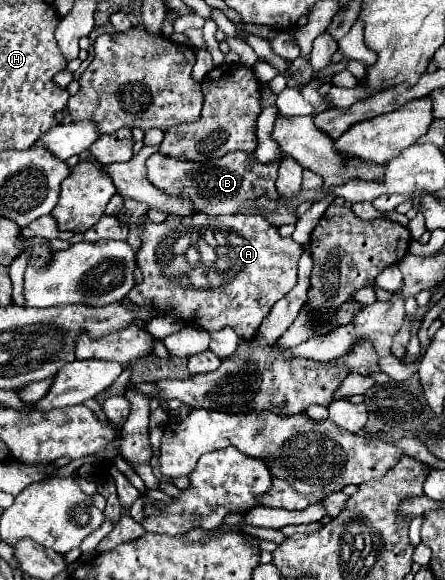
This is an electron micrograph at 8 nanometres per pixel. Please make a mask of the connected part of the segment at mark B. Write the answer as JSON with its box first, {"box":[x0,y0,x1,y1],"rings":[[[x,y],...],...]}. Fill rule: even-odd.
{"box":[146,153,280,215],"rings":[[[160,153],[150,155],[146,161],[148,179],[162,191],[170,195],[186,195],[196,203],[196,211],[204,211],[208,215],[228,215],[236,213],[238,207],[246,199],[256,199],[260,195],[268,195],[270,199],[276,199],[278,191],[274,187],[276,173],[278,173],[280,161],[274,163],[254,163],[252,155],[246,153],[230,153],[222,159],[212,159],[204,163],[192,163],[192,161],[178,161],[174,157],[166,157]]]}

